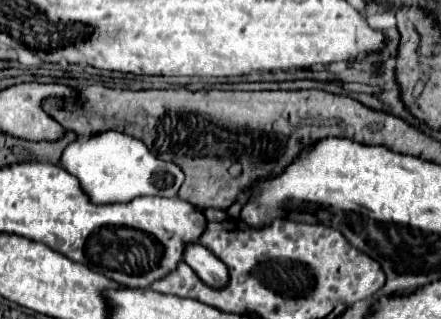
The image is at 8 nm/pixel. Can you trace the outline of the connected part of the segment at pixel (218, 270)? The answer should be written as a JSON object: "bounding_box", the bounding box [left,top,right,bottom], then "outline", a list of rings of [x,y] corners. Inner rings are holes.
{"bounding_box":[183,243,227,287],"outline":[[[201,243],[185,245],[183,261],[211,287],[227,285],[227,267]]]}

